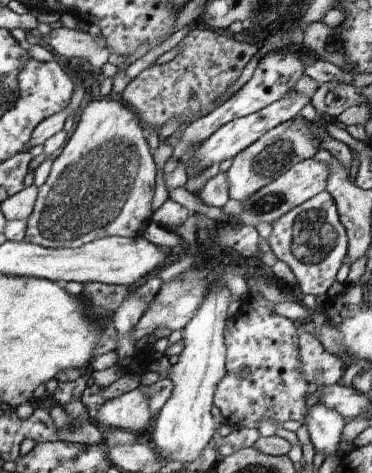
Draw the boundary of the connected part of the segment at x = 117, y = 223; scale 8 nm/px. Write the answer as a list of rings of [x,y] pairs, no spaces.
[[[114,98],[88,101],[72,138],[54,160],[48,180],[39,188],[23,241],[52,249],[75,248],[116,234],[133,238],[146,229],[146,216],[151,220],[152,214],[150,204],[156,188],[156,164],[148,152],[140,118],[136,120],[136,115],[132,109],[114,102]]]

